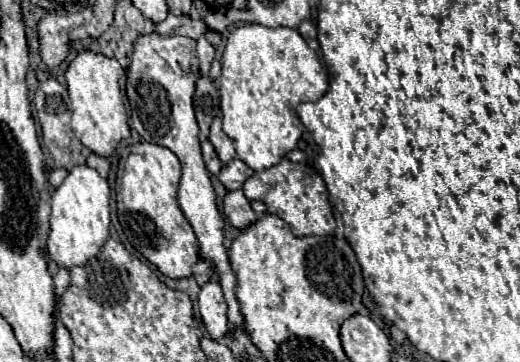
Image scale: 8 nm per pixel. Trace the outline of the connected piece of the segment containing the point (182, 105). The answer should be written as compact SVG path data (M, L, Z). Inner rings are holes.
M158 32L140 34L136 38L130 66L126 68L126 94L132 104L132 124L142 140L166 146L172 150L182 164L182 178L178 188L178 202L192 224L202 258L210 258L220 272L222 292L228 302L228 320L242 330L242 314L234 296L236 278L228 262L228 254L222 236L224 220L216 206L216 194L210 184L210 174L204 166L200 142L198 142L198 124L192 108L192 96L196 90L196 80L200 78L200 58L196 54L196 40L186 36L160 36Z

